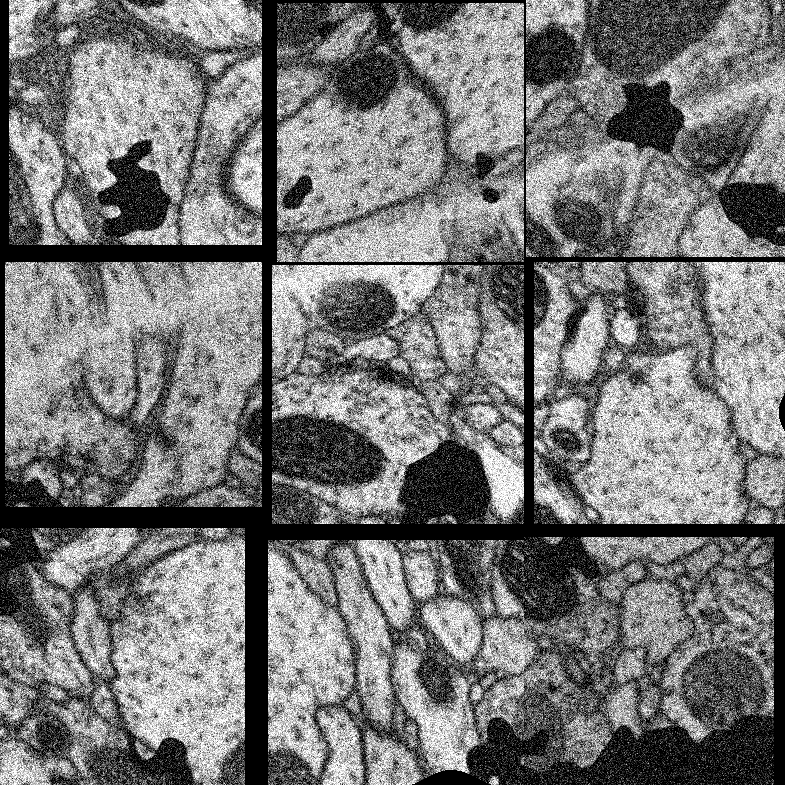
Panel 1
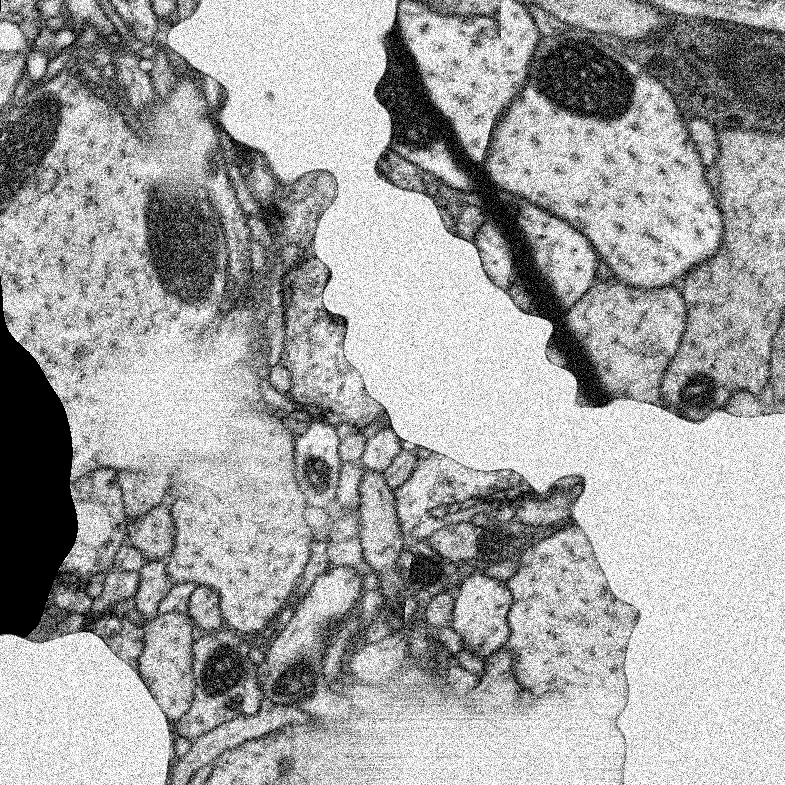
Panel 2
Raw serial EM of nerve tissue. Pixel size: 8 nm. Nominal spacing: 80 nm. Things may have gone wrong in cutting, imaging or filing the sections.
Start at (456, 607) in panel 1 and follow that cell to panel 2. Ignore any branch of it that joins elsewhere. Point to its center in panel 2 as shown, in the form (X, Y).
(376, 662)

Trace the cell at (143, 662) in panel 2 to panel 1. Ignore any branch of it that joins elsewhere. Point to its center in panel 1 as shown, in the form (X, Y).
(653, 618)

